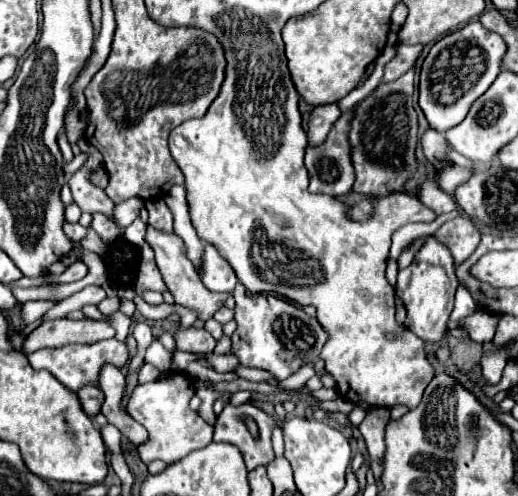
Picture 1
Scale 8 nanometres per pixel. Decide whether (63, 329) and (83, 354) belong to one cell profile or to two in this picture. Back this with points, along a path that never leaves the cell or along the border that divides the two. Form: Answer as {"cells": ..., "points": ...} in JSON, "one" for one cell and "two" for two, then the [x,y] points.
{"cells":"two","points":[[28,356],[42,348],[64,347],[70,344],[93,344],[97,343],[97,341],[115,338]]}

